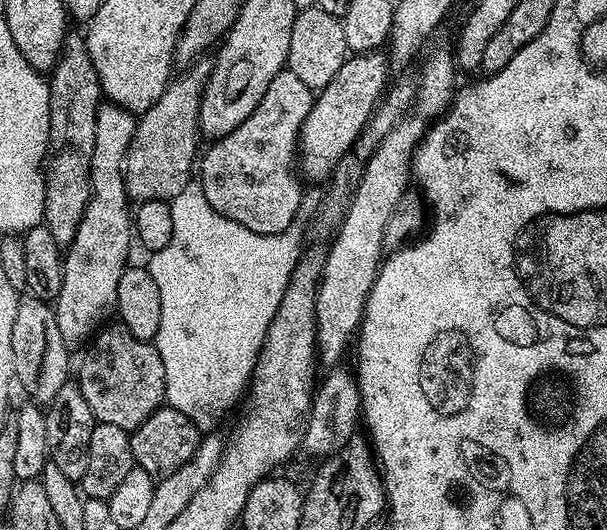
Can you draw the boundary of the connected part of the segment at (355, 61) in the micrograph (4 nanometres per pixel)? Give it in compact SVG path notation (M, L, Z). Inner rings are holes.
M383 50L349 54L348 60L334 73L330 85L319 88L312 108L300 130L300 171L305 180L320 183L329 178L340 160L355 148L356 139L376 110L390 78L390 60Z

